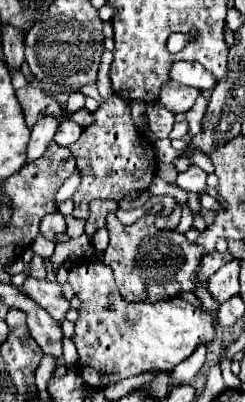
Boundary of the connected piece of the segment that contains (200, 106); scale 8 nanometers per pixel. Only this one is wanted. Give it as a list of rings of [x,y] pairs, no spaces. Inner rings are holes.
[[[200,94],[198,100],[196,100],[196,104],[194,104],[186,114],[176,114],[176,120],[180,122],[180,120],[186,118],[188,128],[190,128],[188,132],[190,132],[192,136],[196,136],[196,134],[200,134],[200,130],[202,130],[202,118],[204,118],[204,114],[206,114],[206,108],[208,108],[208,100]]]

